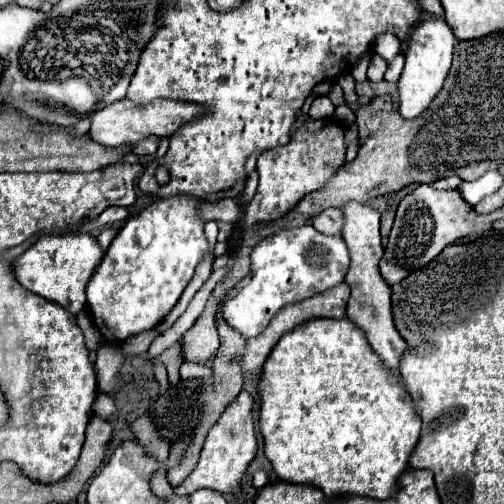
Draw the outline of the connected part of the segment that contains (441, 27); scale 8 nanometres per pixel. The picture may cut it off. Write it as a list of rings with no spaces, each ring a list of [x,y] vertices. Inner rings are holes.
[[[433,17],[429,21],[423,21],[411,33],[409,47],[405,53],[405,69],[401,73],[401,79],[397,81],[401,117],[407,117],[407,119],[419,117],[429,107],[433,97],[441,91],[441,85],[445,83],[445,77],[451,69],[451,57],[453,57],[455,45],[457,45],[457,39],[443,17]]]

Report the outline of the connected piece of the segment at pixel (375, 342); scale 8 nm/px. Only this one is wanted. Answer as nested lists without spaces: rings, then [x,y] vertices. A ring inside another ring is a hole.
[[[351,201],[343,207],[343,213],[345,213],[343,239],[351,253],[351,267],[345,279],[345,283],[351,287],[351,297],[347,303],[347,317],[355,325],[359,325],[359,329],[365,331],[371,349],[379,355],[383,365],[395,377],[399,377],[399,363],[401,363],[403,353],[409,349],[409,345],[403,337],[399,337],[399,331],[395,329],[393,315],[391,315],[391,287],[385,283],[385,279],[379,273],[379,261],[383,257],[383,245],[381,245],[381,235],[379,235],[379,211],[363,203]]]

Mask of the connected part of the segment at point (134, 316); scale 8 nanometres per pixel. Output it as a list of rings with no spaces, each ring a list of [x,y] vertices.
[[[179,195],[179,197],[167,197],[159,199],[157,203],[151,203],[147,209],[143,209],[139,215],[129,217],[125,225],[119,229],[115,239],[111,241],[99,269],[95,271],[93,279],[87,285],[87,305],[93,317],[93,323],[97,325],[99,333],[109,343],[123,343],[131,335],[137,335],[141,331],[149,331],[161,323],[161,319],[175,307],[177,299],[181,297],[183,289],[193,279],[195,267],[203,261],[209,245],[203,233],[205,221],[199,217],[197,211],[199,201],[195,197]]]

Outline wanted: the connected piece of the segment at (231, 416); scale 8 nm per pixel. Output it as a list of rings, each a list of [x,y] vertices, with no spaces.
[[[241,391],[239,397],[225,409],[221,421],[211,429],[205,441],[205,457],[199,459],[195,471],[175,487],[175,495],[191,495],[197,489],[215,489],[219,493],[237,493],[243,475],[257,453],[257,437],[253,425],[253,397],[247,391]]]

